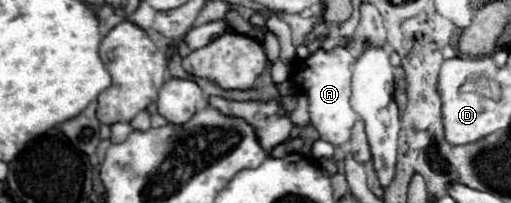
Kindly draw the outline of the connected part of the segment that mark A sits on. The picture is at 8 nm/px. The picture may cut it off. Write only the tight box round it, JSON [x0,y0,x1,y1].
[292,47,356,147]

